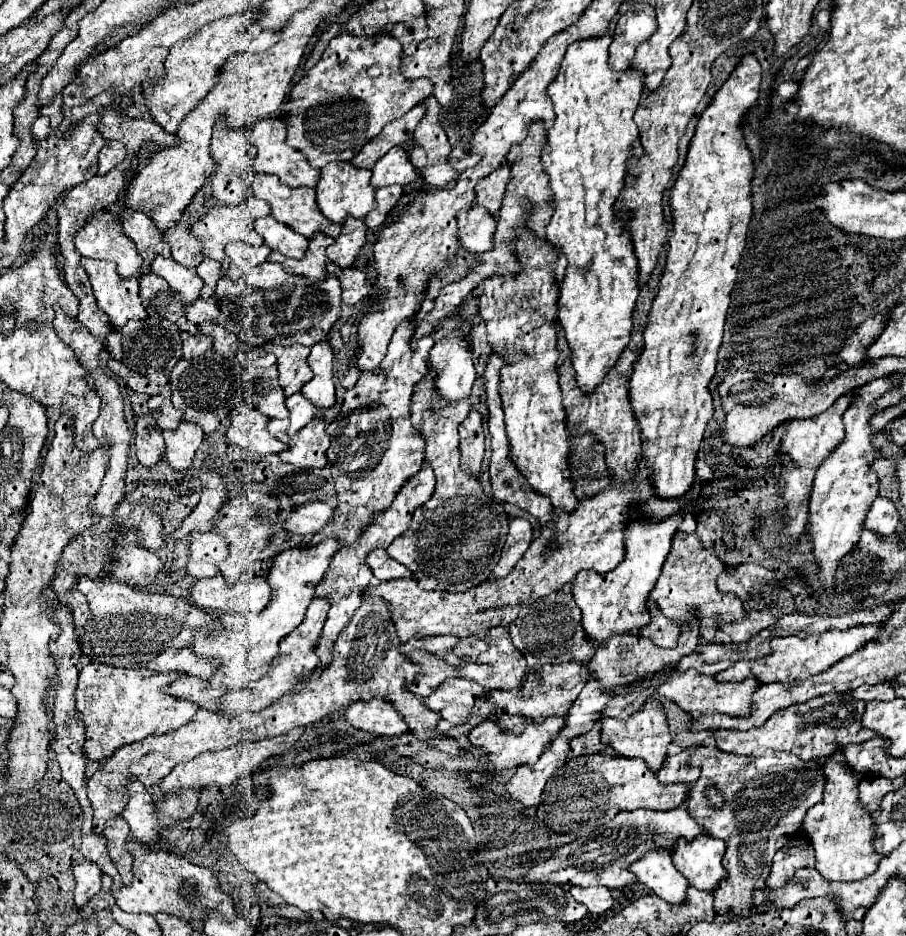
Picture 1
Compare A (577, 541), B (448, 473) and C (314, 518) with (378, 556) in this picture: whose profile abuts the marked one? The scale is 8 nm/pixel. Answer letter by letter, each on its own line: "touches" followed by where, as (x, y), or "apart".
A: touches (393, 578)
B: touches (399, 562)
C: apart

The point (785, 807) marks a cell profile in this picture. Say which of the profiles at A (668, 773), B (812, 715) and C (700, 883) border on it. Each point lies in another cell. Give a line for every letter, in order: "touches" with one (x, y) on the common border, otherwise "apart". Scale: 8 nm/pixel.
A: touches (694, 766)
B: touches (765, 751)
C: touches (722, 858)

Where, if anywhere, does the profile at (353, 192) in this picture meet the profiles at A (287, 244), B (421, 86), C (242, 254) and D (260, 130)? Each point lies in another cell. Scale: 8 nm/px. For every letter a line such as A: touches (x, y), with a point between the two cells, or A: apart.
A: apart
B: touches (335, 161)
C: apart
D: touches (318, 180)

